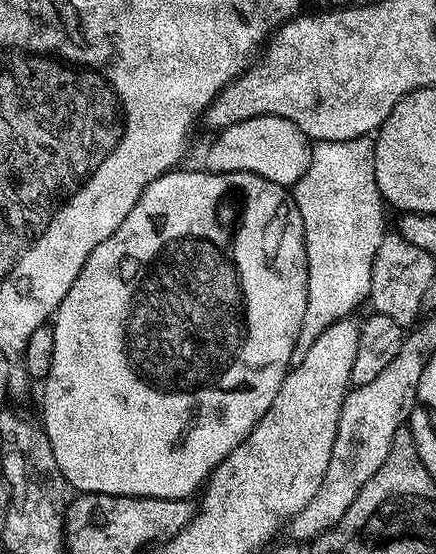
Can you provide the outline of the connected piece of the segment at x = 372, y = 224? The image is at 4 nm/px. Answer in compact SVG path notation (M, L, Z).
M371 135L359 136L358 138L350 138L349 140L317 140L312 144L312 153L310 154L310 166L306 166L306 174L302 174L302 178L291 189L292 201L298 206L298 214L302 214L302 226L304 227L304 241L306 242L306 262L308 263L308 289L306 290L306 314L302 314L302 330L298 330L298 342L294 346L294 354L290 354L290 365L299 366L301 362L306 359L306 353L310 351L310 346L314 346L314 342L318 342L318 338L322 338L322 334L330 326L334 326L334 322L343 320L353 315L352 311L359 306L360 303L365 303L368 300L370 294L370 278L372 277L372 263L376 257L376 251L378 246L382 246L384 237L386 235L386 229L384 229L384 211L386 211L386 205L384 203L383 196L380 195L378 190L378 182L376 181L376 175L374 174L374 150L376 149L375 139Z

